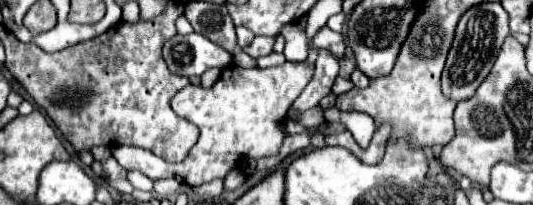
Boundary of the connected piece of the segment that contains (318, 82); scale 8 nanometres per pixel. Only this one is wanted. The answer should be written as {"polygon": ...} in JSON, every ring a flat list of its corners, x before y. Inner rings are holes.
{"polygon":[[322,52,316,60,314,76,308,82,308,86,302,90,302,94,296,98,292,112,302,112,318,106,318,102,330,94,336,76,338,76,338,60,328,52]]}

